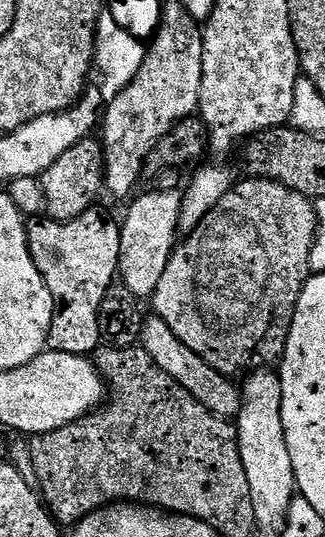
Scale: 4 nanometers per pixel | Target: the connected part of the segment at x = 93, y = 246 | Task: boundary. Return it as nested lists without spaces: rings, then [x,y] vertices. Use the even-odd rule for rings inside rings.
[[[94,207],[87,210],[83,215],[79,215],[70,221],[54,221],[52,219],[33,219],[28,222],[29,230],[29,250],[35,259],[35,267],[39,267],[39,275],[43,275],[43,279],[47,283],[47,287],[53,296],[54,311],[53,322],[49,328],[49,344],[50,350],[58,353],[75,353],[78,355],[89,355],[94,352],[102,344],[101,336],[99,335],[99,303],[103,303],[103,295],[109,290],[109,286],[114,284],[115,278],[119,273],[121,263],[121,226],[115,220],[112,221],[105,213],[100,213],[100,208]]]

